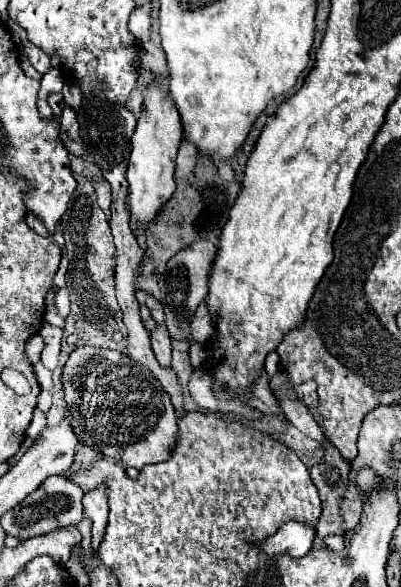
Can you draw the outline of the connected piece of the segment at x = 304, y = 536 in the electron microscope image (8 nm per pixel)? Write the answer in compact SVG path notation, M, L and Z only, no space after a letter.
M290 521L290 523L284 523L272 537L260 541L258 549L268 557L288 555L288 557L300 559L312 549L312 543L314 543L314 529L302 523Z

